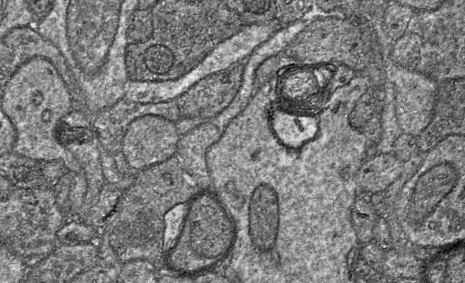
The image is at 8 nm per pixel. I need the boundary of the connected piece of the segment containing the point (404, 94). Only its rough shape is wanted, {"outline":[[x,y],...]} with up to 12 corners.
{"outline":[[393,73],[396,117],[418,137],[433,117],[438,83]]}

